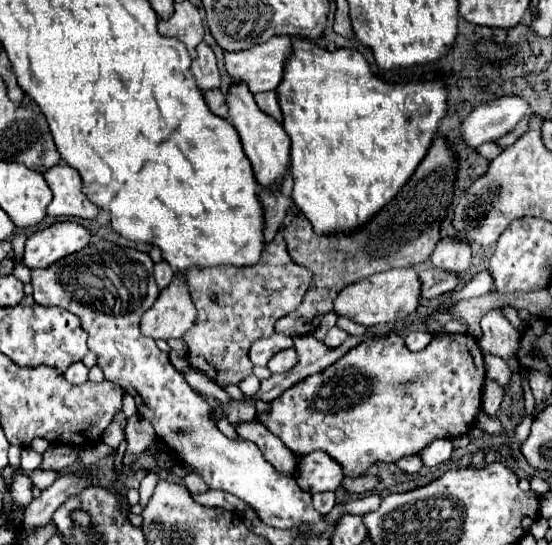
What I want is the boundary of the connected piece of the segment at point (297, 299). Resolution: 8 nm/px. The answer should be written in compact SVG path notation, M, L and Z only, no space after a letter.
M280 232L264 248L260 262L262 264L250 268L194 268L194 286L190 290L198 316L182 340L188 346L190 368L204 374L220 388L230 384L238 386L252 374L254 366L248 358L250 344L272 336L274 324L300 306L312 284L312 272L290 258Z

